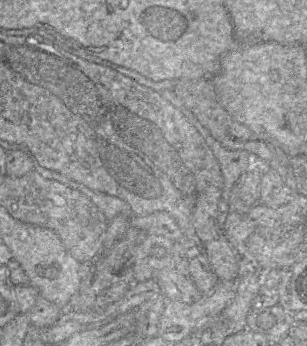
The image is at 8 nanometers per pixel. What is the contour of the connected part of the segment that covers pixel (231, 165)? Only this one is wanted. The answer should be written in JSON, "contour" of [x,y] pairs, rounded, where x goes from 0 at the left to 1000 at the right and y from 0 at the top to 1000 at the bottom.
{"contour":[[[567,260],[524,263],[528,277],[567,309],[583,315],[619,355],[648,379],[674,419],[704,454],[726,512],[726,546],[720,575],[743,581],[752,549],[779,512],[808,491],[814,480],[811,442],[798,434],[752,434],[730,425],[704,405],[681,376],[668,370],[635,332],[599,303],[593,289],[570,272]]]}

